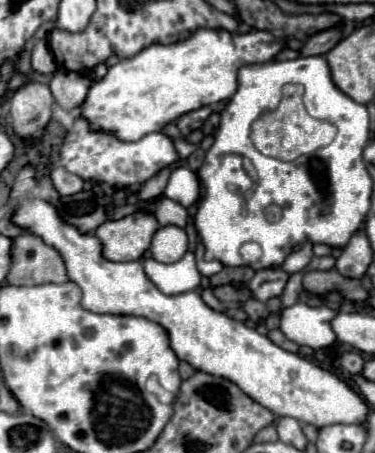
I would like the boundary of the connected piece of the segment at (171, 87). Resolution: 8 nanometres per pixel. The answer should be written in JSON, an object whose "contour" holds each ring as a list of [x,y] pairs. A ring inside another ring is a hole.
{"contour":[[[198,29],[188,39],[172,45],[150,45],[130,59],[120,59],[116,65],[108,67],[102,79],[94,79],[84,103],[80,105],[80,117],[84,117],[92,131],[110,133],[120,141],[138,141],[146,133],[162,131],[168,123],[180,119],[182,115],[230,99],[236,93],[238,69],[254,61],[272,61],[284,49],[284,41],[276,39],[268,31],[250,31],[246,35],[228,33],[224,29]]]}

